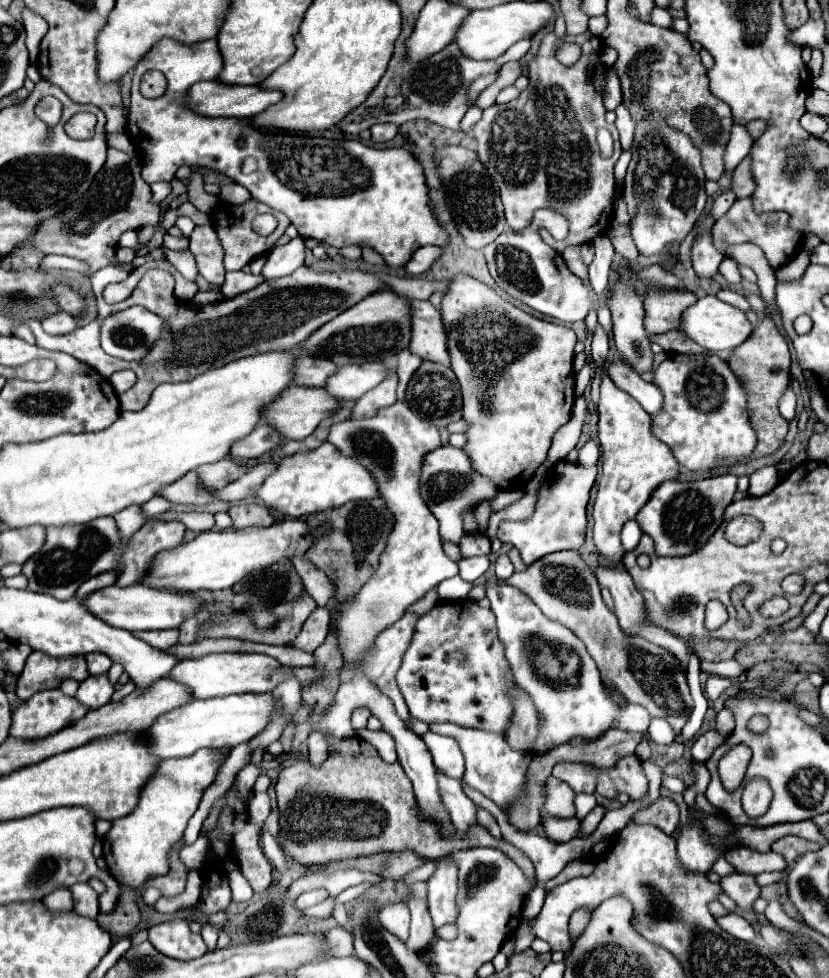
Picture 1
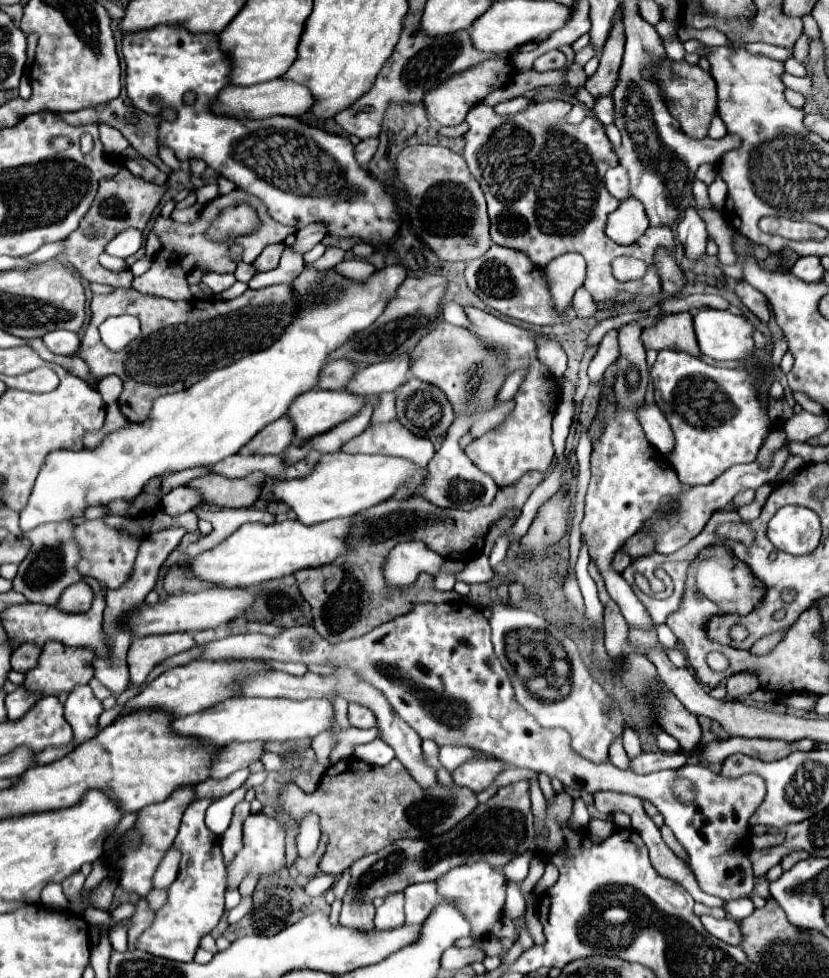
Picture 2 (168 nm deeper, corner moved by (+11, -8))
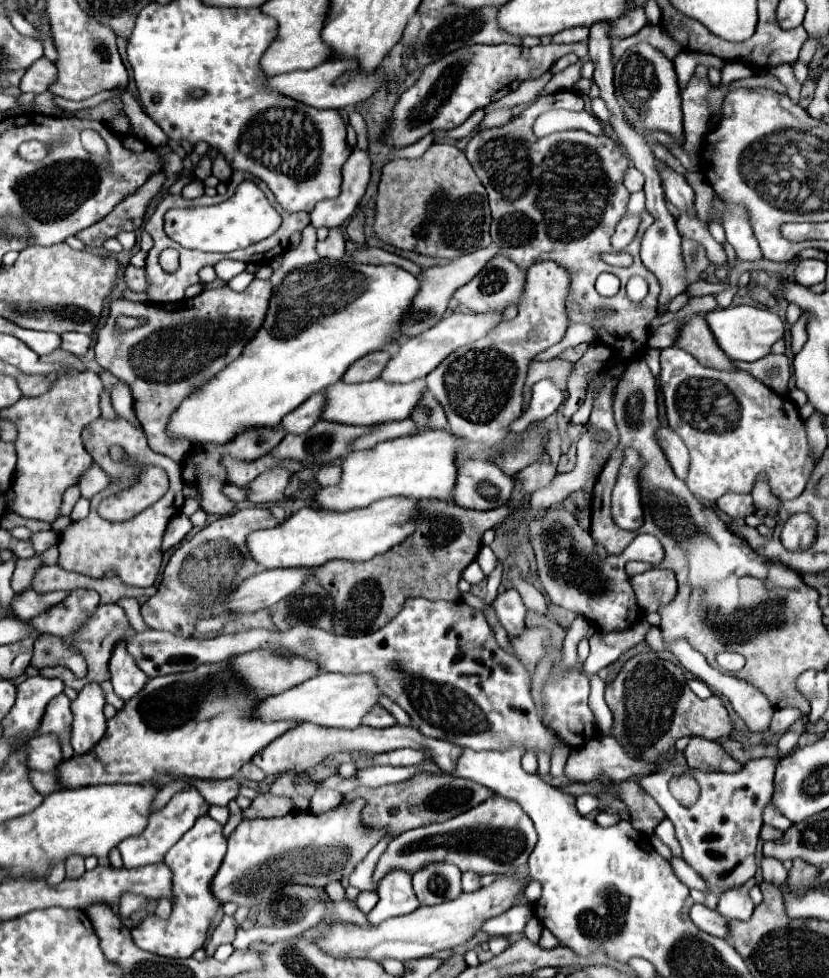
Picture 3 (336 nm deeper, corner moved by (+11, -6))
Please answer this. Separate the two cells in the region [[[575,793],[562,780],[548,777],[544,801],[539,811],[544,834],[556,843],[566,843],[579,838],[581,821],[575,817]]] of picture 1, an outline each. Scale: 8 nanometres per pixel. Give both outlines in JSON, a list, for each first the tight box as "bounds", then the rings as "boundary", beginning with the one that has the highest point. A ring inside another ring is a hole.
[{"bounds":[539,776,576,819],"boundary":[[[550,776],[546,779],[544,801],[539,814],[542,819],[545,816],[571,818],[576,813],[574,801],[575,793],[570,785]]]},{"bounds":[541,816,581,843],"boundary":[[[545,816],[541,820],[541,826],[549,840],[566,843],[571,839],[579,838],[581,821],[575,816],[568,819]]]}]

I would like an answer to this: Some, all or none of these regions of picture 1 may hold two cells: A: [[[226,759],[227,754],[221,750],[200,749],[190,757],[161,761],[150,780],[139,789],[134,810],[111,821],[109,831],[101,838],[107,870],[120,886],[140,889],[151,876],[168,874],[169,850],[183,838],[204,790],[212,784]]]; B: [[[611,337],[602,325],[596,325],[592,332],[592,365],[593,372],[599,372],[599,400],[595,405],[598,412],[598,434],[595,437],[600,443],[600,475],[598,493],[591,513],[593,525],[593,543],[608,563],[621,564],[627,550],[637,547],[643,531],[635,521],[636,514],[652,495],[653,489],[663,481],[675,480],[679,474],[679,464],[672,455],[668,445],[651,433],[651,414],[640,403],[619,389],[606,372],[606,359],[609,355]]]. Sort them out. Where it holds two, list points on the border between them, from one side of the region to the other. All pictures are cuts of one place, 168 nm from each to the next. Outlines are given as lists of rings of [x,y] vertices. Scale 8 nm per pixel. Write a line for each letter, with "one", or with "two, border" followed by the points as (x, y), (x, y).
A: one
B: two, border (634, 519), (630, 518), (620, 530), (620, 542), (625, 551)

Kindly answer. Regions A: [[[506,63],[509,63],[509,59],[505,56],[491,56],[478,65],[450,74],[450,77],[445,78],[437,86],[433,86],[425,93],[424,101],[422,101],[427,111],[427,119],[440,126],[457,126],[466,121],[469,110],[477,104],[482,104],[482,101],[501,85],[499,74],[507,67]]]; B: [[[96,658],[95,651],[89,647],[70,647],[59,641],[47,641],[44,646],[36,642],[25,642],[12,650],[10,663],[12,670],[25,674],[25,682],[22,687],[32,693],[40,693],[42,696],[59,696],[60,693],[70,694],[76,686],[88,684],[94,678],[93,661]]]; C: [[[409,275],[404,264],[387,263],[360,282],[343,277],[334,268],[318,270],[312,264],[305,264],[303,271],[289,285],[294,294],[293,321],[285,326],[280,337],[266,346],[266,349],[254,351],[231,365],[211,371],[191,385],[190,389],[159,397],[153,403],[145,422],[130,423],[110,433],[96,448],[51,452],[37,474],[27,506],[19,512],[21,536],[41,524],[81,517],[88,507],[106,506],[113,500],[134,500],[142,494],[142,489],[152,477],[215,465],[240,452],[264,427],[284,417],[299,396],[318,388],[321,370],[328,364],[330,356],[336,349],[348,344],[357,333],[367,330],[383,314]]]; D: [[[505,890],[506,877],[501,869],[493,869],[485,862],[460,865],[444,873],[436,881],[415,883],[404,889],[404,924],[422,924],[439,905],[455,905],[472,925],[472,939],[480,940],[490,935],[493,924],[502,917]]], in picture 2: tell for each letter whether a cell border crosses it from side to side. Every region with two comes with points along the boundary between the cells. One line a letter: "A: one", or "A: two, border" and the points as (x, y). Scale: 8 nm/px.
A: one
B: two, border (44, 646), (37, 663), (25, 674)
C: one
D: two, border (436, 881), (437, 889), (453, 904)

